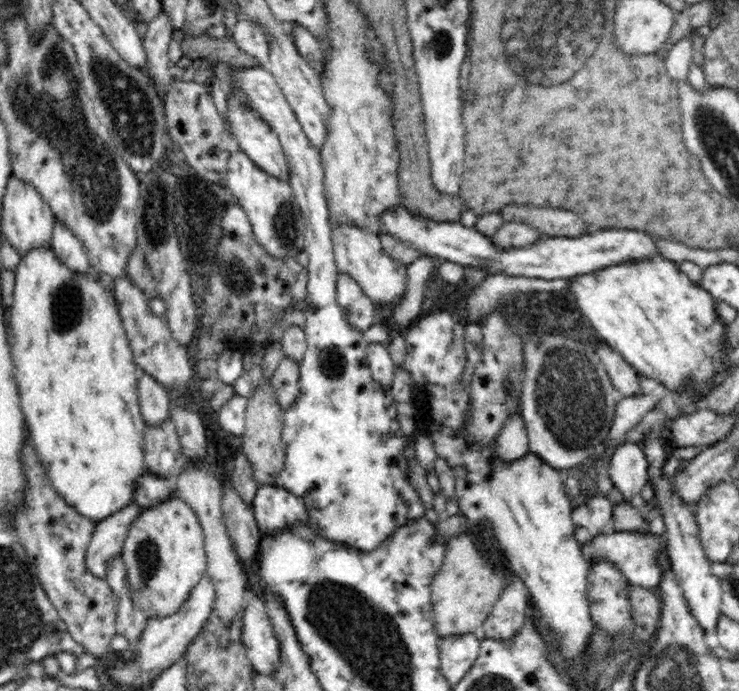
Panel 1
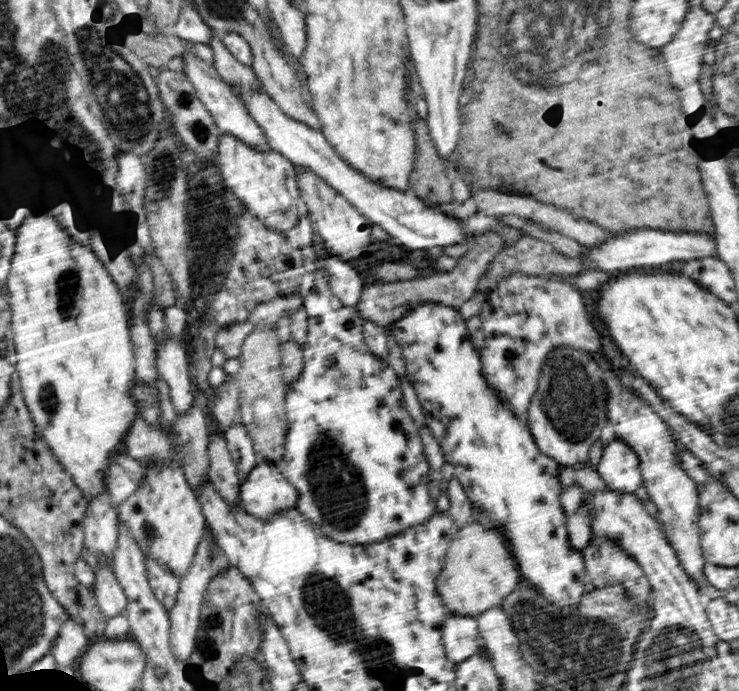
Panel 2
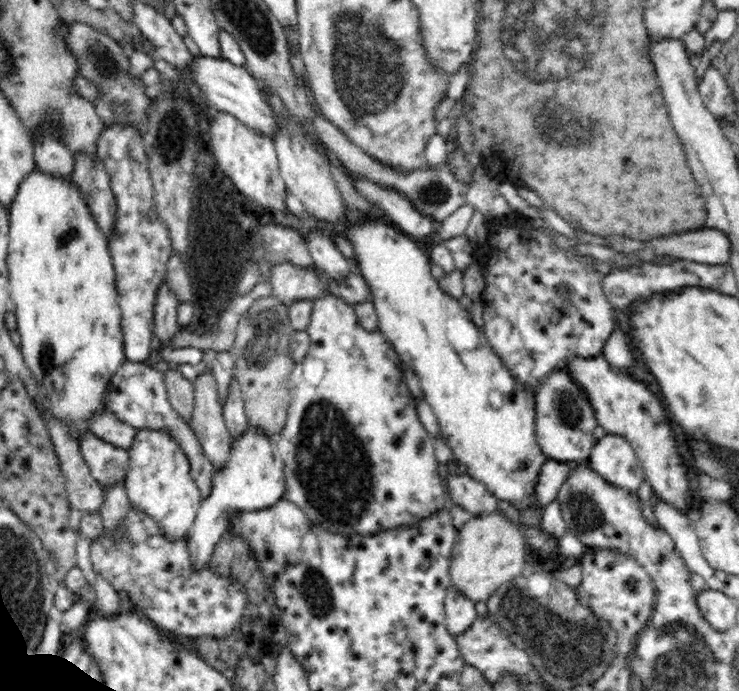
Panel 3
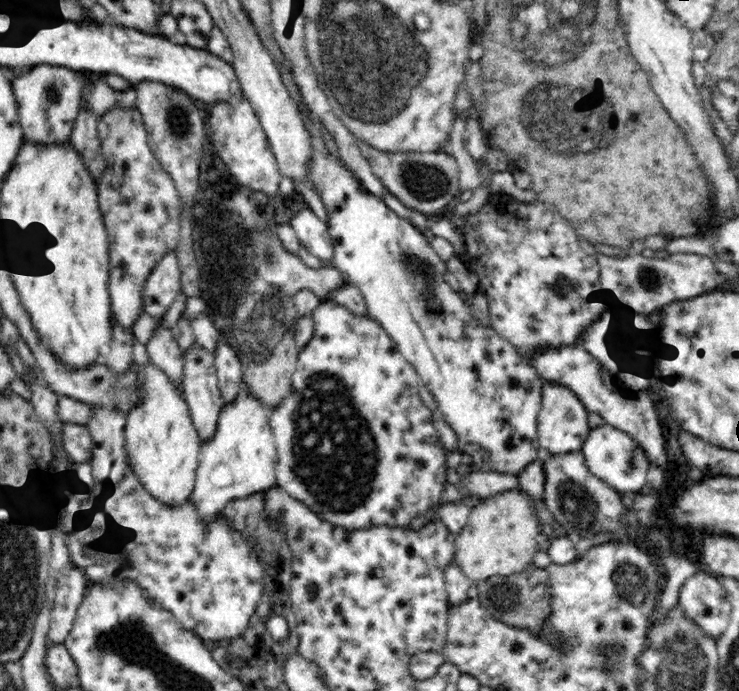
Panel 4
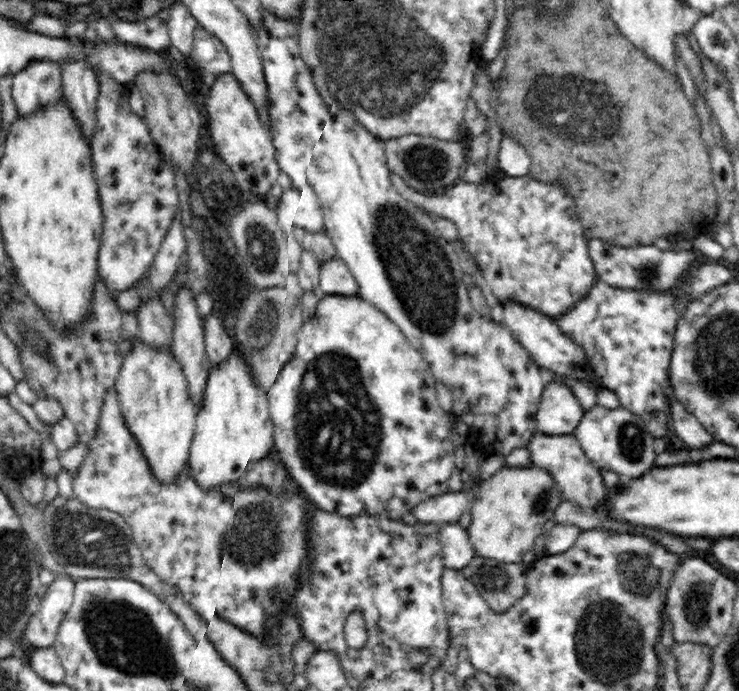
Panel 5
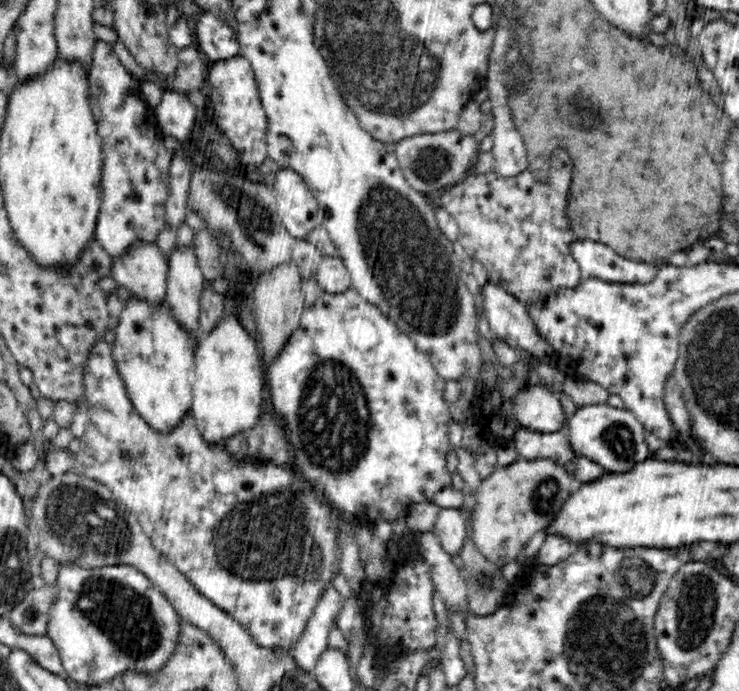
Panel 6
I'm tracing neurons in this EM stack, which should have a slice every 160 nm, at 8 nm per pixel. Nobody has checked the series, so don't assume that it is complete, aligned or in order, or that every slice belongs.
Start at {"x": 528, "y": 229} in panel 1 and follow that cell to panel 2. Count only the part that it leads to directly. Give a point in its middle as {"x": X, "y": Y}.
{"x": 385, "y": 303}

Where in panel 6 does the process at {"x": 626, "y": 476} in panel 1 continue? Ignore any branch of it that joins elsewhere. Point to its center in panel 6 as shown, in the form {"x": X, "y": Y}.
{"x": 614, "y": 438}

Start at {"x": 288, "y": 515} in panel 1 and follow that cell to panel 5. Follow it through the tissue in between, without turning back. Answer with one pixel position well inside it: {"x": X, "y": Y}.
{"x": 231, "y": 441}

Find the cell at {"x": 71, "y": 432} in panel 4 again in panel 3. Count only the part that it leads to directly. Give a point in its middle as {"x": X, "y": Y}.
{"x": 108, "y": 464}

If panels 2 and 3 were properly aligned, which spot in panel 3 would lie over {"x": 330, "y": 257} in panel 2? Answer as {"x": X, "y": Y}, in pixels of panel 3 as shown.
{"x": 330, "y": 257}

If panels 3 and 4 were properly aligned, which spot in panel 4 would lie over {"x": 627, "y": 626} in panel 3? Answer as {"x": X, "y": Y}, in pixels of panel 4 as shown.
{"x": 627, "y": 626}

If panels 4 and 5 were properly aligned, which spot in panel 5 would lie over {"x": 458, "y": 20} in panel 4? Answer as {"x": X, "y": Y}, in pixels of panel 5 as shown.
{"x": 460, "y": 13}

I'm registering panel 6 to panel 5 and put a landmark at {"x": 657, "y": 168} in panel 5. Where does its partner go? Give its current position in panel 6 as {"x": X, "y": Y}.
{"x": 655, "y": 175}

